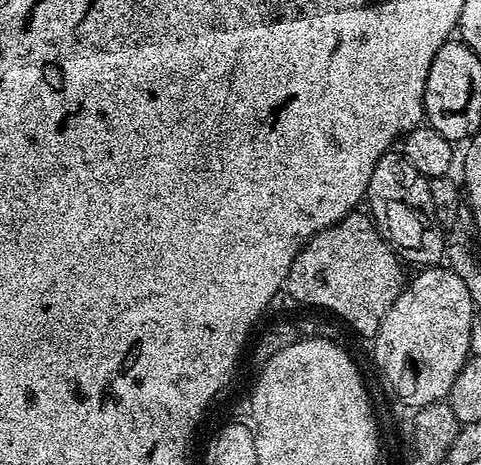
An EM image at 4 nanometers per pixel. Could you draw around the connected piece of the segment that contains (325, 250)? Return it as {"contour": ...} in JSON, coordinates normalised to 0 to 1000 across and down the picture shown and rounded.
{"contour":[[[751,458],[717,462],[696,484],[672,492],[661,505],[647,508],[613,553],[601,581],[601,596],[593,604],[590,624],[601,626],[622,654],[694,669],[721,701],[736,703],[751,720],[773,725],[784,718],[788,699],[805,665],[813,665],[821,639],[830,639],[834,619],[846,606],[846,591],[834,585],[836,559],[784,495],[773,469],[759,458],[742,460]]]}

